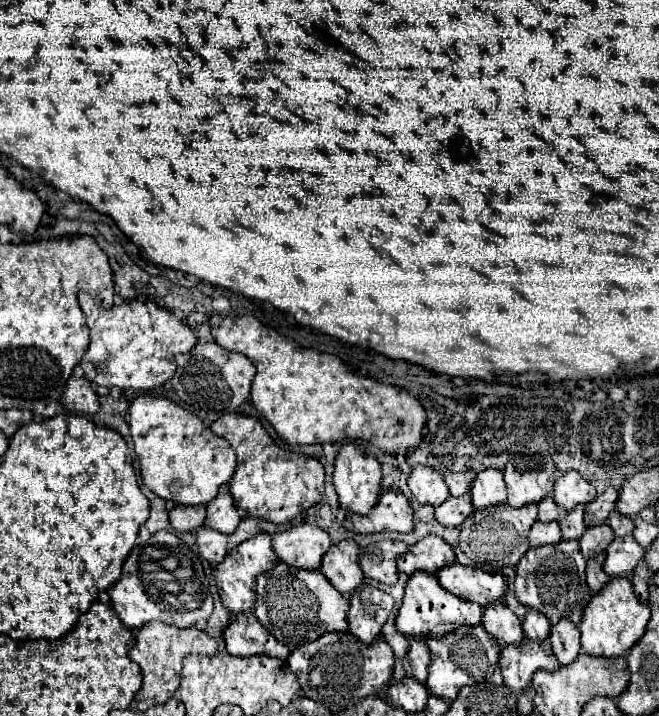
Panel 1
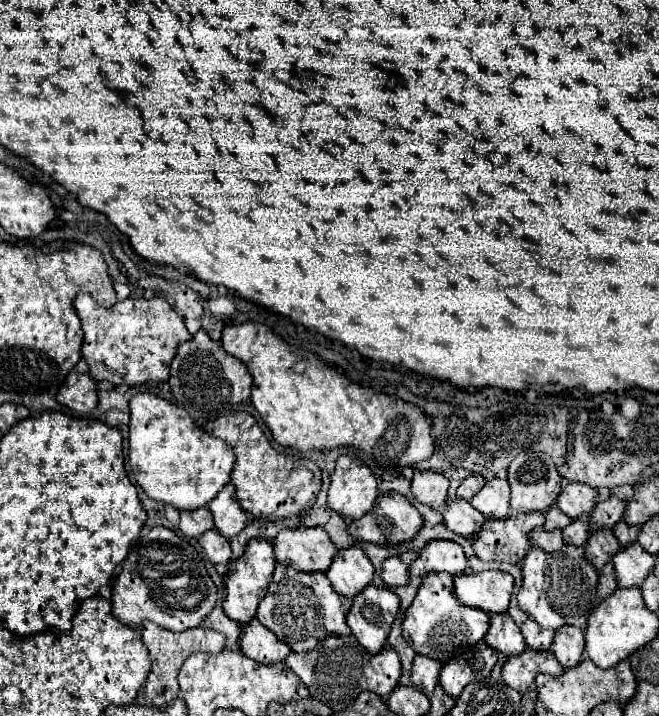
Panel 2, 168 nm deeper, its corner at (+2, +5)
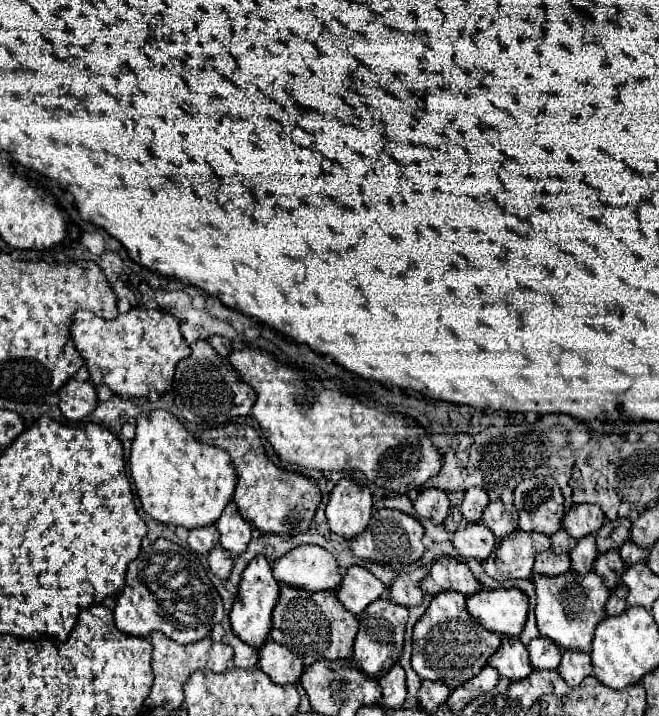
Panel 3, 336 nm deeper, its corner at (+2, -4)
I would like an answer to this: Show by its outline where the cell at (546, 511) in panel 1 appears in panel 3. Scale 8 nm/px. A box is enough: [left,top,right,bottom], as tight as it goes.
[550,530,576,554]

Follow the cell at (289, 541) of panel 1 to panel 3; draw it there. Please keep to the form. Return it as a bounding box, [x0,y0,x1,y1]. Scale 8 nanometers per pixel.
[272,544,342,592]

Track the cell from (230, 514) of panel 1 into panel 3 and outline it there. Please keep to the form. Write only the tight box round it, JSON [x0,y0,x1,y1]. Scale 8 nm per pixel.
[216,502,252,554]

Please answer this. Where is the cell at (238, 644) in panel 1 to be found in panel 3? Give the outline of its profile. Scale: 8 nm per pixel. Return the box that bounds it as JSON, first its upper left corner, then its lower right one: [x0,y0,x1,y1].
[260,640,304,684]

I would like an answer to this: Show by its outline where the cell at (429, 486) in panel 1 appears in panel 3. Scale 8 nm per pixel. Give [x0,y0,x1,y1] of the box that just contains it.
[414,488,450,524]

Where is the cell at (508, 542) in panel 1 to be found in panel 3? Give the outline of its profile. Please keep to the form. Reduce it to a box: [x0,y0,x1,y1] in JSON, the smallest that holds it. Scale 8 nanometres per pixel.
[482,530,550,582]

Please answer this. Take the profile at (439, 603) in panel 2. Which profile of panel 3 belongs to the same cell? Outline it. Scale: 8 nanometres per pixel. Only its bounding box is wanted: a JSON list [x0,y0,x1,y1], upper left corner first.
[412,592,500,688]

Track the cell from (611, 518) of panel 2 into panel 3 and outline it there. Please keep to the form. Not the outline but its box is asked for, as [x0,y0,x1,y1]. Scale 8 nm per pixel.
[594,518,632,554]

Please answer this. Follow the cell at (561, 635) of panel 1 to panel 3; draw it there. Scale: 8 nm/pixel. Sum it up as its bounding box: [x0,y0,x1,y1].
[558,650,592,688]

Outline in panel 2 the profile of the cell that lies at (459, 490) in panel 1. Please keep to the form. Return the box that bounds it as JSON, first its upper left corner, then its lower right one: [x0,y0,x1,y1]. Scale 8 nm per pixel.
[456,473,484,501]

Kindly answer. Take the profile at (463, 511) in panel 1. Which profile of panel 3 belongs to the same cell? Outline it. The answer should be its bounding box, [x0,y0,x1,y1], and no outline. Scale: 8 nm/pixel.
[452,524,496,562]

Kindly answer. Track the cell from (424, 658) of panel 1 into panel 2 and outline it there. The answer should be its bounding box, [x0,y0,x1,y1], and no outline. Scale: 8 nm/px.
[412,657,442,695]

